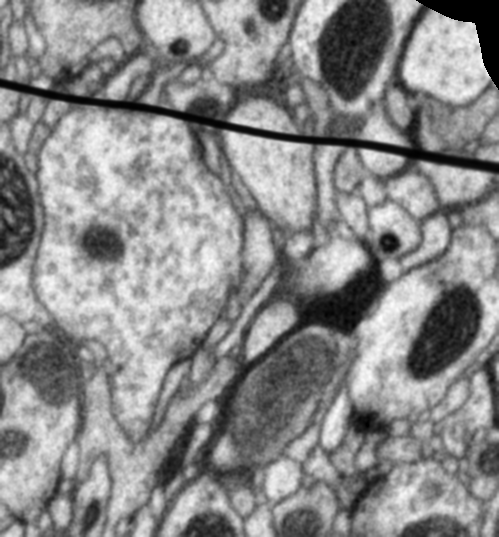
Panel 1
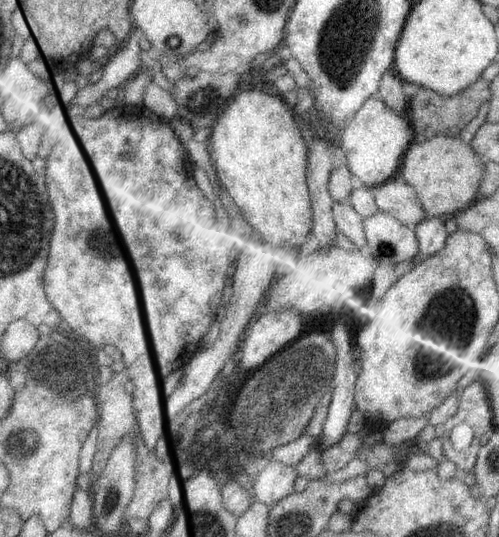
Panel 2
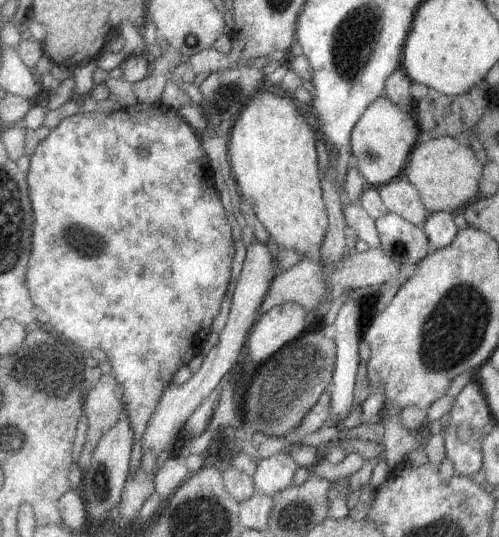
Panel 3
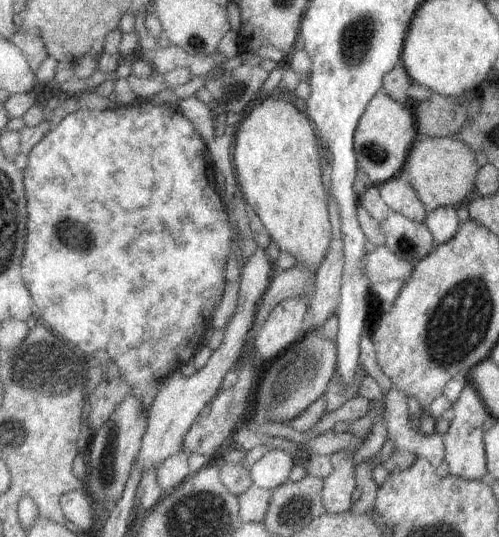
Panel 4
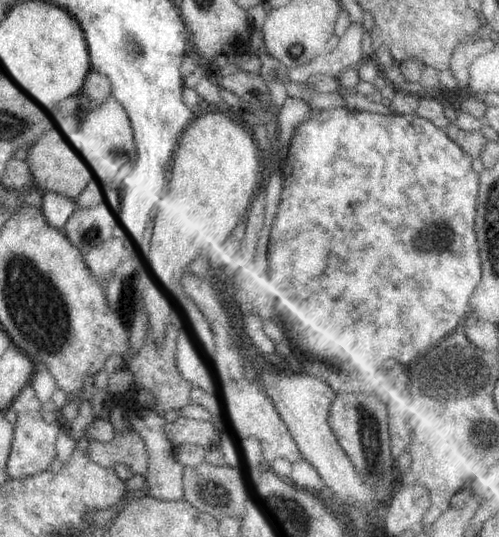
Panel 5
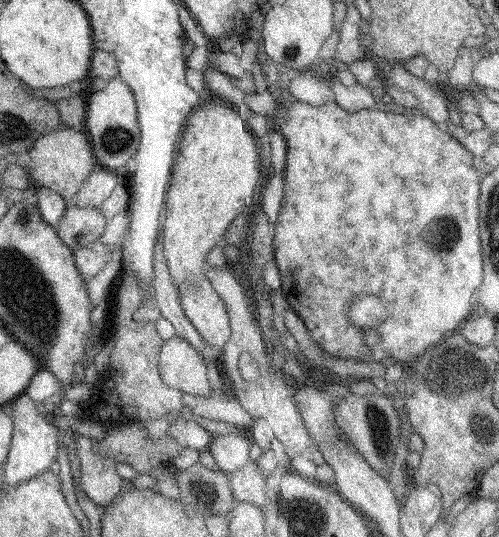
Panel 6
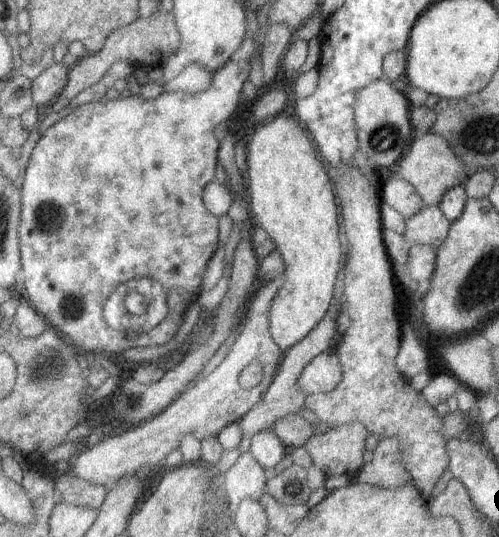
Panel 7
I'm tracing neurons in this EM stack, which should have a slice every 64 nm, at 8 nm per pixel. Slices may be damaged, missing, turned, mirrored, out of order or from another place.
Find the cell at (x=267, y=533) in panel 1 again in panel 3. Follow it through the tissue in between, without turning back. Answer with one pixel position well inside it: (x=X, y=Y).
(x=254, y=515)

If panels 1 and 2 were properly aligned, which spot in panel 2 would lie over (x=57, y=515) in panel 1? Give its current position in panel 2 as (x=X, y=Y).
(x=70, y=516)

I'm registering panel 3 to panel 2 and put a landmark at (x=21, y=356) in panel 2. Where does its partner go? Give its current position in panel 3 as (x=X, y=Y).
(x=8, y=357)

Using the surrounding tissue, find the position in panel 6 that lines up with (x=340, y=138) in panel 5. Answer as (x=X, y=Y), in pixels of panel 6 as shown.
(x=342, y=138)

